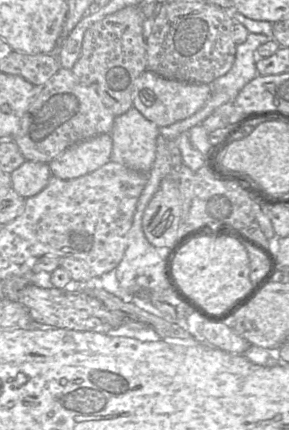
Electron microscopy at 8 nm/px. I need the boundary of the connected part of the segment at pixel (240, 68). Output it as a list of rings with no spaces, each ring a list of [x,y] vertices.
[[[249,33],[244,43],[236,46],[235,60],[231,69],[223,76],[212,81],[210,96],[205,105],[191,117],[170,126],[159,128],[160,134],[168,140],[175,140],[181,133],[201,125],[218,107],[234,101],[243,87],[257,75],[257,49],[270,39],[263,34]]]

